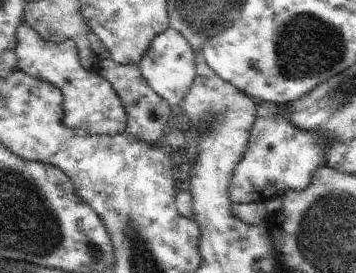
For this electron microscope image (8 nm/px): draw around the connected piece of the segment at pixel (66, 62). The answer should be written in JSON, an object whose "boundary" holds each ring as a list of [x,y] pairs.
{"boundary":[[[22,21],[18,26],[16,37],[17,67],[33,78],[49,81],[63,93],[63,109],[60,116],[62,131],[106,135],[125,133],[128,118],[120,97],[112,84],[99,72],[87,71],[80,65],[78,49],[73,39],[59,44],[45,41],[27,21]]]}

